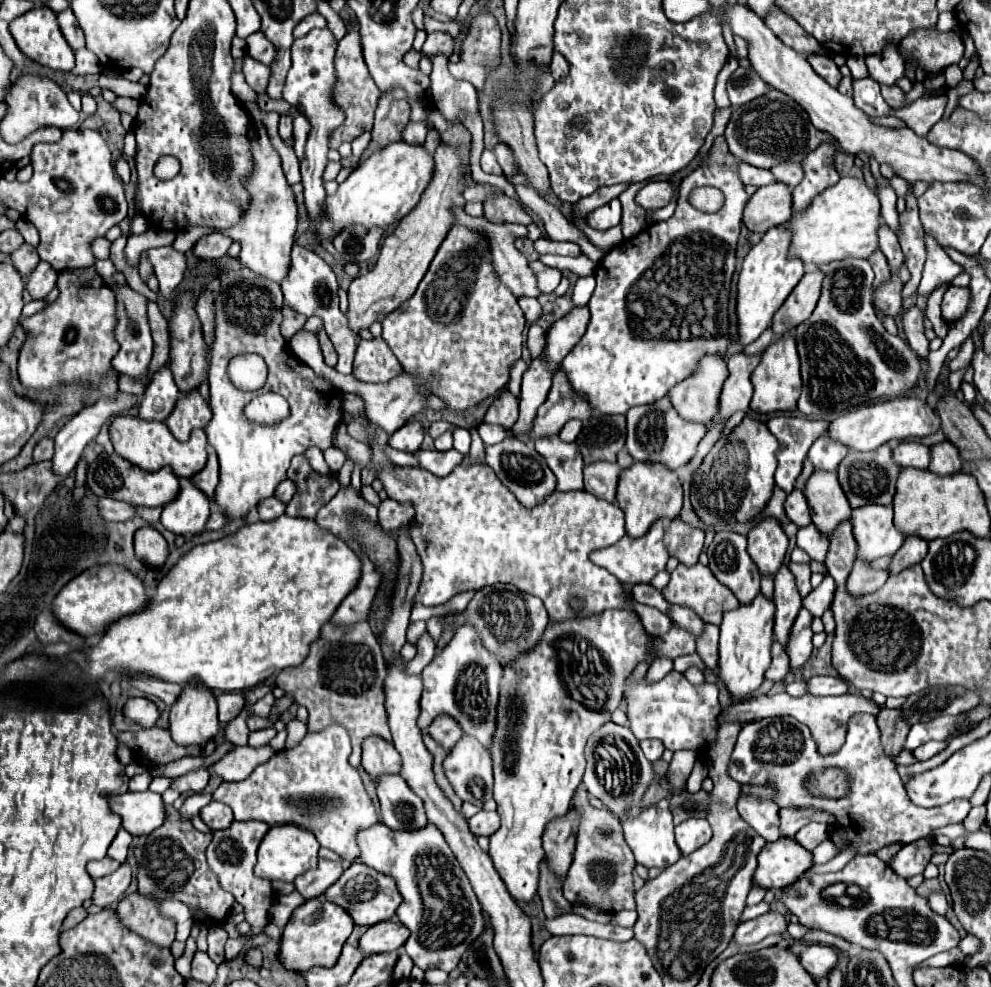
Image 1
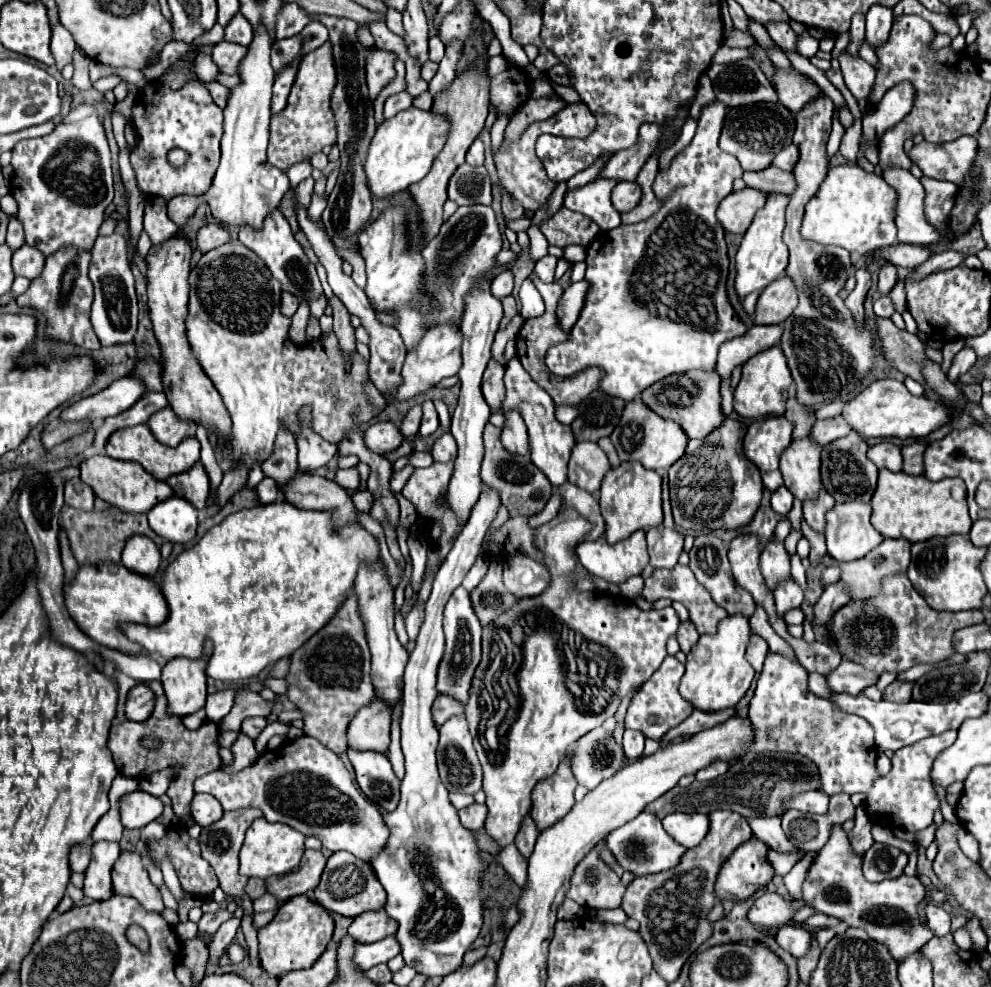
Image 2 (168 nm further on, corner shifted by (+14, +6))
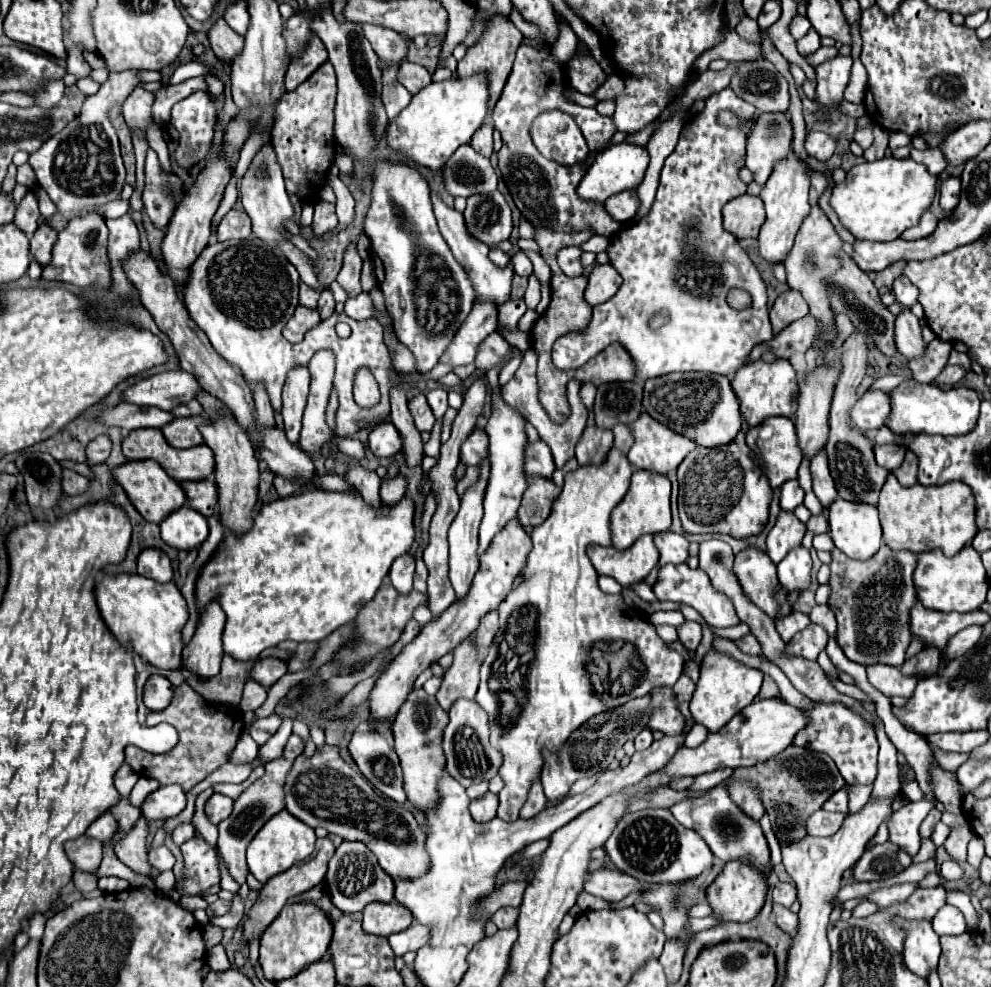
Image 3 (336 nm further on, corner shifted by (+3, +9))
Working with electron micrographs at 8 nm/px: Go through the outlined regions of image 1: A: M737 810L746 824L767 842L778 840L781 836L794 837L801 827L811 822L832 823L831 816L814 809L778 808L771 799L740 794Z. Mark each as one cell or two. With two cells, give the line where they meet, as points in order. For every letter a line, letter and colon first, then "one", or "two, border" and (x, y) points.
A: two, border (779, 808), (777, 811), (778, 831), (781, 835)

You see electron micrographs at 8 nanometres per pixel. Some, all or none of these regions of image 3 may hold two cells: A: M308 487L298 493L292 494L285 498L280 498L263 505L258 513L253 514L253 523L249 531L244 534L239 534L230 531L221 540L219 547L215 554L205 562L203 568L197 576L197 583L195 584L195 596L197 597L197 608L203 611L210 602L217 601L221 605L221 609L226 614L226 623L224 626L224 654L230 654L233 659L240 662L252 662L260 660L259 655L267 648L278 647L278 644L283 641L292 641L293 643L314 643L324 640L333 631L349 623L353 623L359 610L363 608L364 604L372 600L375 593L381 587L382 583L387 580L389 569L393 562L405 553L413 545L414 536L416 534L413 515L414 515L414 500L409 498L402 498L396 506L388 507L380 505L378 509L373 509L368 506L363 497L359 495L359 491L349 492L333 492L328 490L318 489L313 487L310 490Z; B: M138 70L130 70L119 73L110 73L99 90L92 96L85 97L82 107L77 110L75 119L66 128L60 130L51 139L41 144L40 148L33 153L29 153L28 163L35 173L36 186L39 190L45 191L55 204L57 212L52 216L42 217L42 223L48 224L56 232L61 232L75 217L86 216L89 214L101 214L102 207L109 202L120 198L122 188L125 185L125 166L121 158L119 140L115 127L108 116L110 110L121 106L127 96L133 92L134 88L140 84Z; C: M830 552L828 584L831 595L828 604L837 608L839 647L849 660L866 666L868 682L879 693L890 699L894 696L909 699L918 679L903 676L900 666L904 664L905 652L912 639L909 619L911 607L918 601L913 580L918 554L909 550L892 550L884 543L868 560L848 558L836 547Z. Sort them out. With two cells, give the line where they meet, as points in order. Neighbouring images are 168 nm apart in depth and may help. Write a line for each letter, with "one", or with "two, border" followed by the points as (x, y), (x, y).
A: one
B: one
C: two, border (866, 666), (879, 662), (899, 667)

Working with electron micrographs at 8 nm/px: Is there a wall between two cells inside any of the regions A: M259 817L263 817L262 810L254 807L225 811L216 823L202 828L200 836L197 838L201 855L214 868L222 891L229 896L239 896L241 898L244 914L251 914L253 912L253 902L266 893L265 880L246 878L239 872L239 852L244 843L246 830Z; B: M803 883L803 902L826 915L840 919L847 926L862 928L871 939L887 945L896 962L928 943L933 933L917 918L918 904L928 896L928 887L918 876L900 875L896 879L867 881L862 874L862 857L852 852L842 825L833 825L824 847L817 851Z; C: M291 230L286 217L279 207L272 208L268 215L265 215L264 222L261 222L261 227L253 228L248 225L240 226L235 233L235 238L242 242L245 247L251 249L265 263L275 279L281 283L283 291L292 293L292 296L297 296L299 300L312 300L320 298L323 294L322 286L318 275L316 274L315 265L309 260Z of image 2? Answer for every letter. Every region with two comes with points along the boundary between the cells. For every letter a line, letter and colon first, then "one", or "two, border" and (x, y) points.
A: two, border (248, 878), (242, 889), (253, 901)
B: one
C: one

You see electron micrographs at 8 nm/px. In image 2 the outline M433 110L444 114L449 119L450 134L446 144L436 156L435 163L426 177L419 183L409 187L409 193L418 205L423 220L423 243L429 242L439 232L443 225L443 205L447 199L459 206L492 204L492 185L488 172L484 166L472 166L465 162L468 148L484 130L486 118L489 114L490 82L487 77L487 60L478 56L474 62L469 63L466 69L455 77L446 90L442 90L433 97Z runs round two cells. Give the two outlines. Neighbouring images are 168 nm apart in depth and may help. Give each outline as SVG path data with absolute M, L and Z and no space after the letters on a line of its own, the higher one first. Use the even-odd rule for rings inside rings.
M478 56L474 62L469 63L466 69L455 77L446 90L442 90L433 97L433 110L438 114L444 114L449 119L450 134L446 144L436 156L435 163L426 177L419 183L409 187L409 193L418 205L423 220L423 243L429 242L439 232L443 225L443 205L447 201L447 188L450 177L456 171L459 164L465 162L465 155L468 148L480 136L484 130L486 118L489 114L490 103L490 82L487 77L487 60L484 56Z
M459 164L448 182L447 197L459 206L492 204L492 185L484 166Z

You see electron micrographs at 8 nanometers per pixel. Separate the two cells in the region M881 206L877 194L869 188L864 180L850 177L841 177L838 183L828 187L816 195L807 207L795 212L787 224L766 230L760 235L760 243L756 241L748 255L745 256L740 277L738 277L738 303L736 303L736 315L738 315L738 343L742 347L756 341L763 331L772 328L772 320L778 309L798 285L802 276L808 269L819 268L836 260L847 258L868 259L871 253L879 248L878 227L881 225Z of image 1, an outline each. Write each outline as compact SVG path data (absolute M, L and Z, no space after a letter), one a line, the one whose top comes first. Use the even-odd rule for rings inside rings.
M841 177L838 183L816 195L807 207L795 212L787 222L791 236L788 258L800 260L807 269L847 258L867 260L879 248L880 210L877 194L864 180Z
M787 224L767 229L759 239L762 241L756 241L745 256L738 277L738 303L735 309L738 315L738 343L744 348L756 341L768 327L772 328L775 313L782 308L808 270L800 260L788 258L791 236Z

